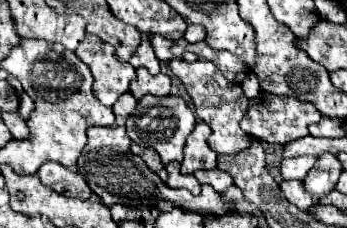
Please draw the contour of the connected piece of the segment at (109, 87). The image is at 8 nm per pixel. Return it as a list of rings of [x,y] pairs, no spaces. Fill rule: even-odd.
[[[87,35],[75,49],[75,55],[91,69],[95,77],[93,89],[103,105],[113,107],[119,95],[129,91],[131,81],[135,79],[135,69],[129,63],[119,63],[113,51],[105,51],[105,43],[101,39]]]

